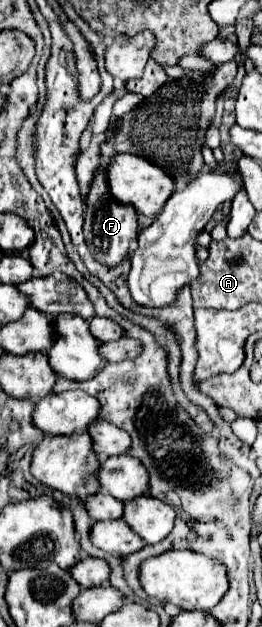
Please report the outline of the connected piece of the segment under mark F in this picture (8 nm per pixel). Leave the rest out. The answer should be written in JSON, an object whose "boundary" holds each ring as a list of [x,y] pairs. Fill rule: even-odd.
{"boundary":[[[100,165],[94,181],[90,185],[86,197],[86,215],[84,215],[84,235],[90,247],[90,253],[102,265],[118,265],[130,253],[130,241],[136,237],[138,227],[138,213],[130,203],[118,203],[110,195],[110,187],[106,181],[106,165]]]}

